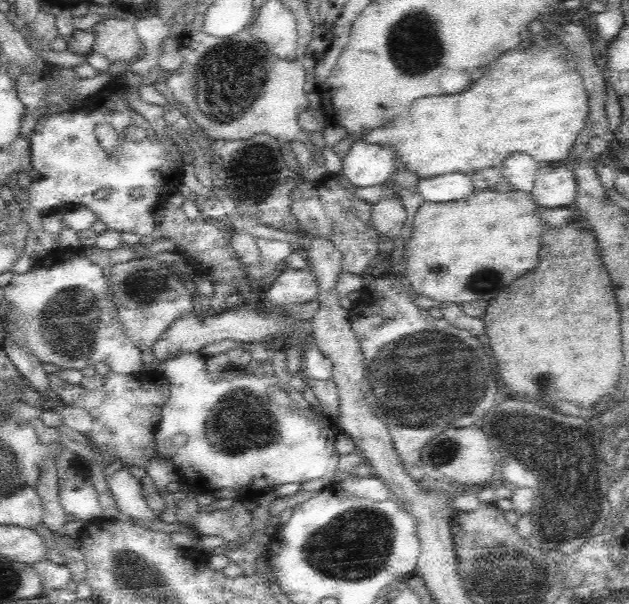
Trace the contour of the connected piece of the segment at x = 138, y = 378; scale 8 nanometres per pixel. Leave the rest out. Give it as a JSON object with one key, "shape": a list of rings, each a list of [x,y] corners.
{"shape":[[[142,370],[140,374],[116,374],[115,372],[108,372],[105,376],[103,385],[97,389],[88,390],[82,386],[76,386],[70,382],[64,382],[57,373],[48,374],[48,384],[50,390],[67,404],[77,404],[83,406],[86,411],[92,416],[92,426],[88,434],[87,440],[104,457],[106,462],[111,463],[115,460],[122,460],[125,462],[124,466],[136,465],[144,467],[152,458],[157,456],[154,451],[155,430],[157,429],[157,422],[161,417],[161,410],[163,404],[169,399],[169,380],[164,378],[162,373],[162,380],[160,380],[159,370],[150,370],[146,372]]]}

